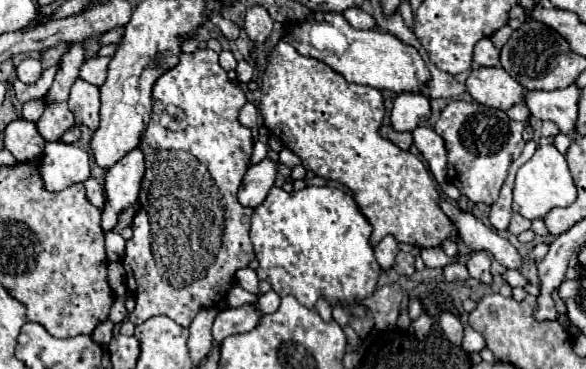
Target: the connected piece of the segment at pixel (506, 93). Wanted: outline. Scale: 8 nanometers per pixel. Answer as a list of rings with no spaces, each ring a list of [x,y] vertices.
[[[500,66],[472,70],[466,80],[466,90],[476,102],[504,112],[514,104],[524,102],[524,88]]]

